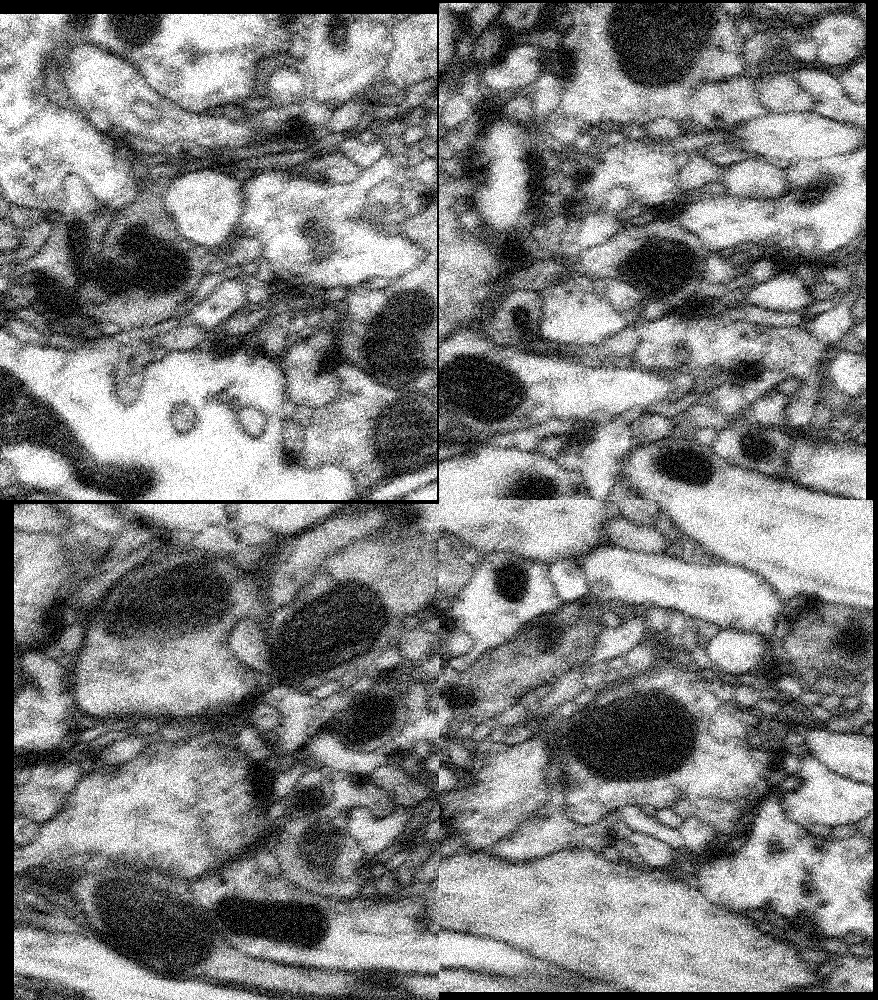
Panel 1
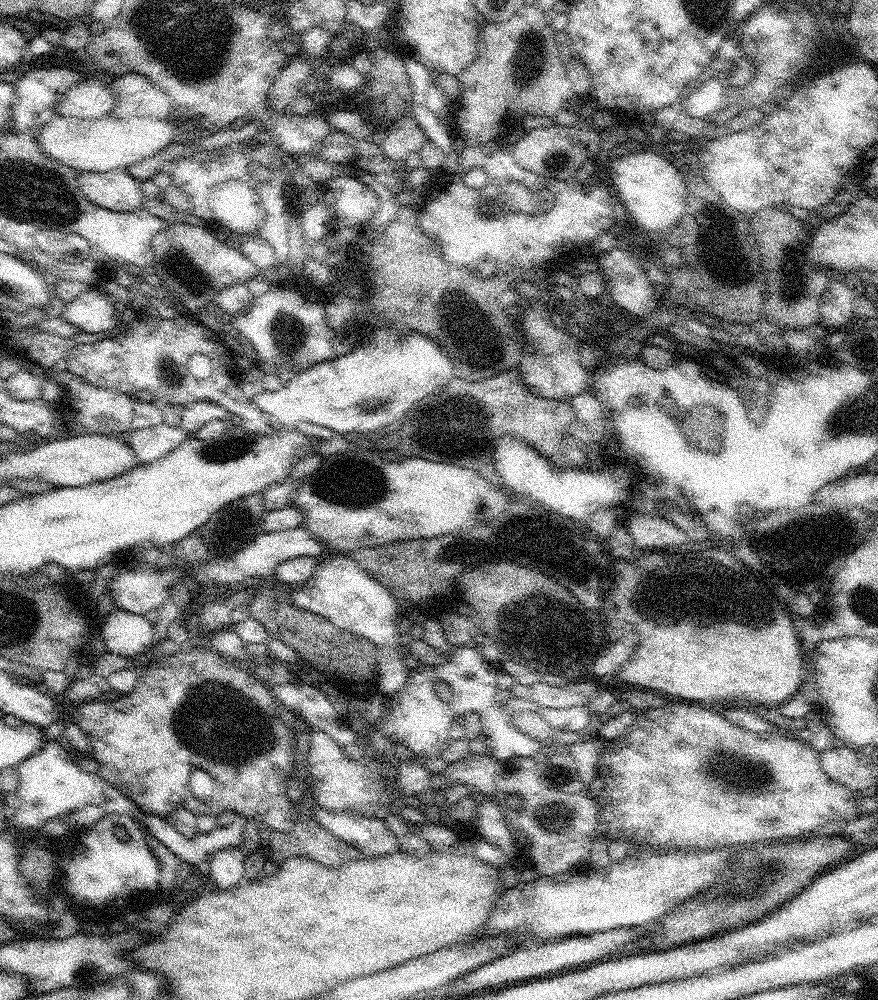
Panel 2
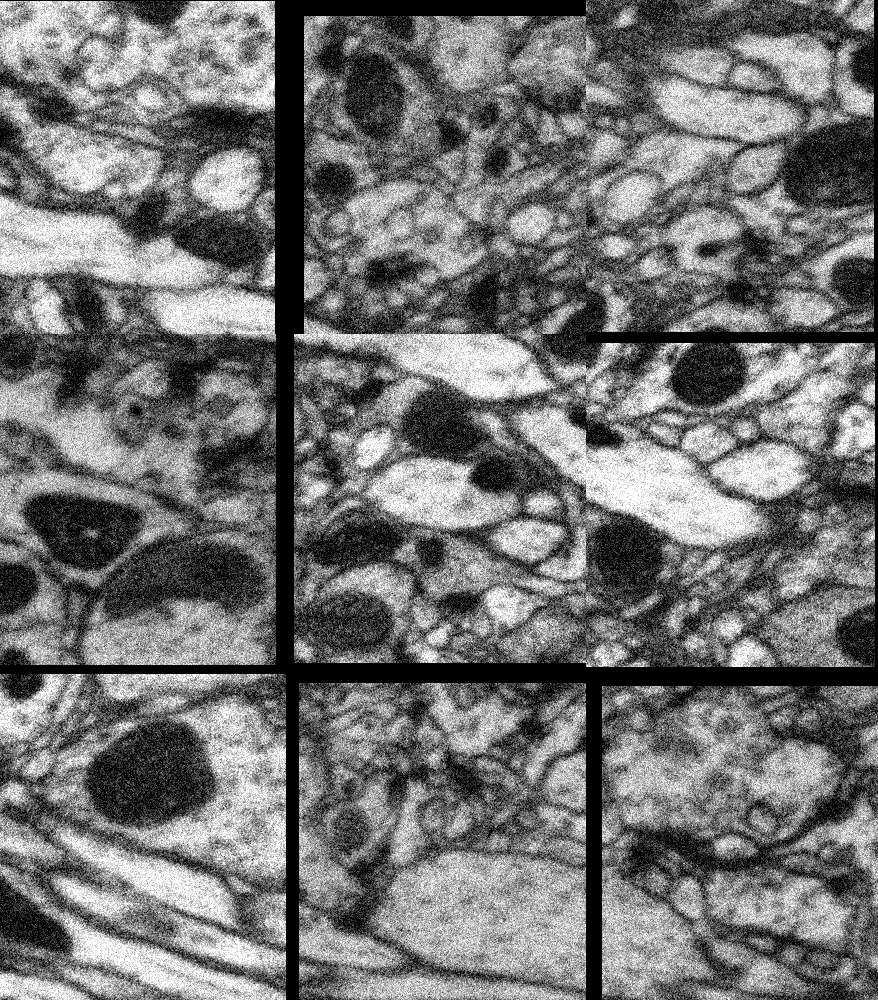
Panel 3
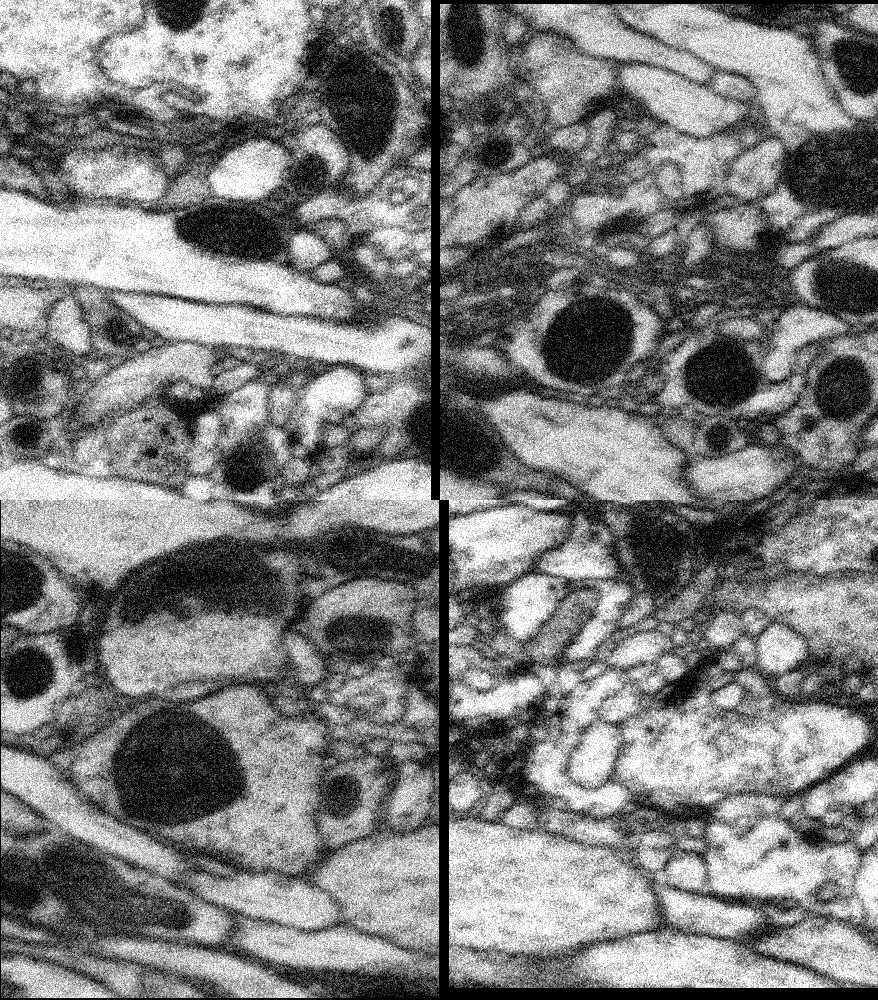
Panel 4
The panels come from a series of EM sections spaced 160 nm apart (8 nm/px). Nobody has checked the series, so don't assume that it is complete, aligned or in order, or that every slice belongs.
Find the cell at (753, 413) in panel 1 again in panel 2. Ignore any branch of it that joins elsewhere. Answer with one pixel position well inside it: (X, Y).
(84, 410)

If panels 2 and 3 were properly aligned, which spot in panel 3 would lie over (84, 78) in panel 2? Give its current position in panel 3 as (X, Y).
(777, 51)

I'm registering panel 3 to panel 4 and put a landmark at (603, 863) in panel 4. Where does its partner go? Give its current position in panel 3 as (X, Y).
(613, 889)

